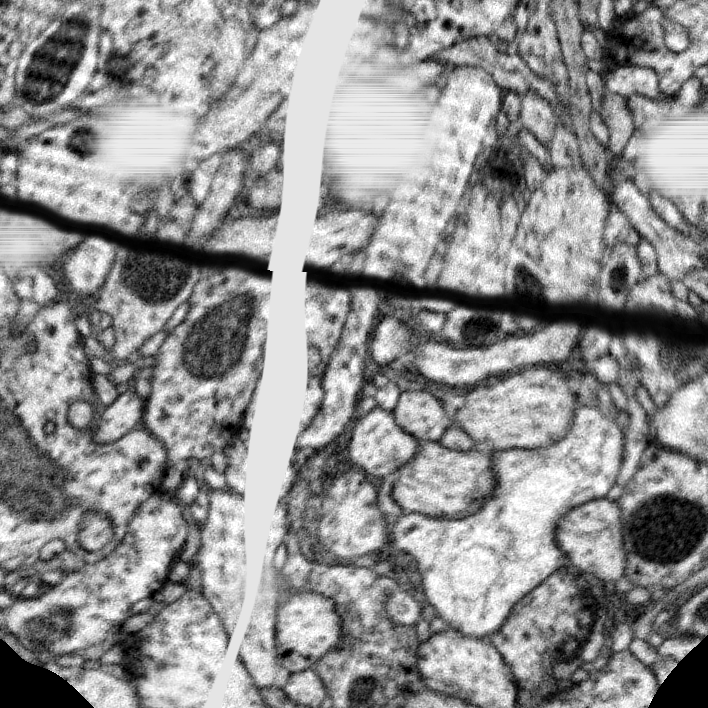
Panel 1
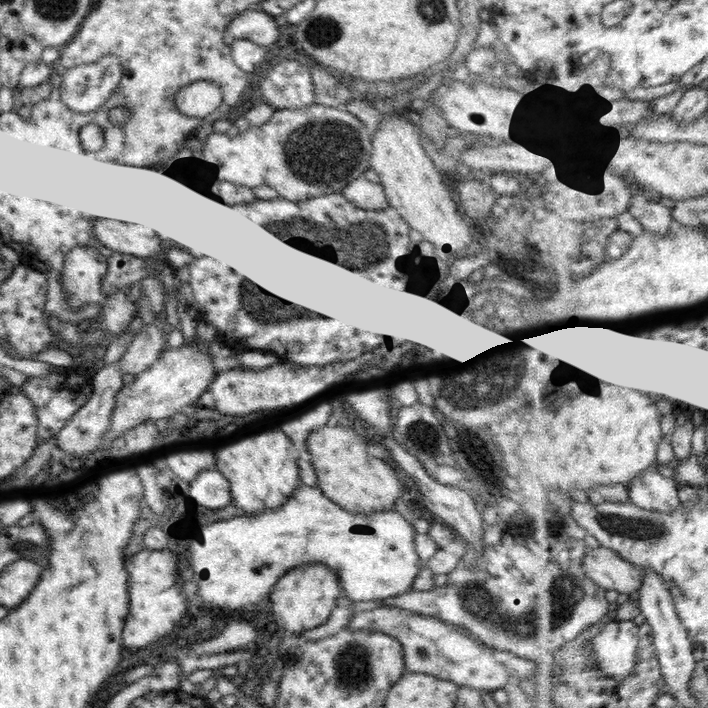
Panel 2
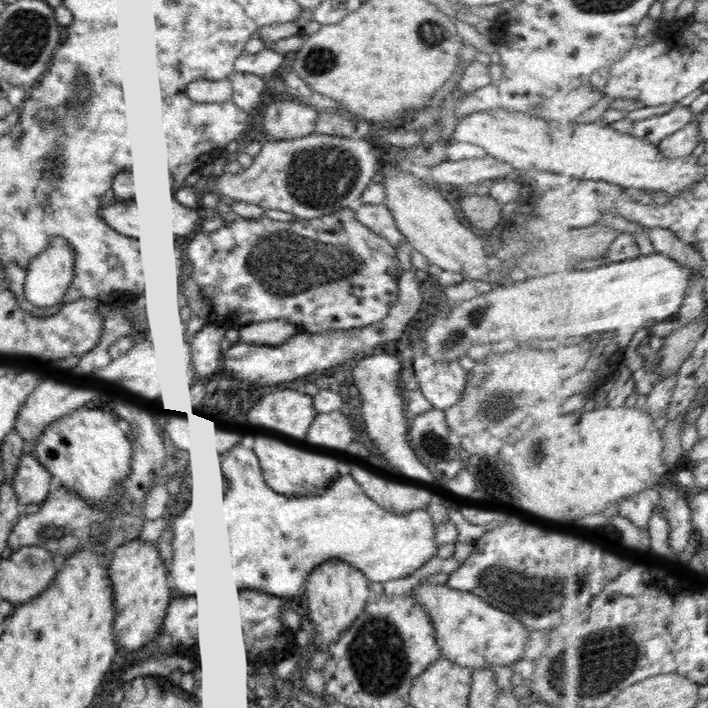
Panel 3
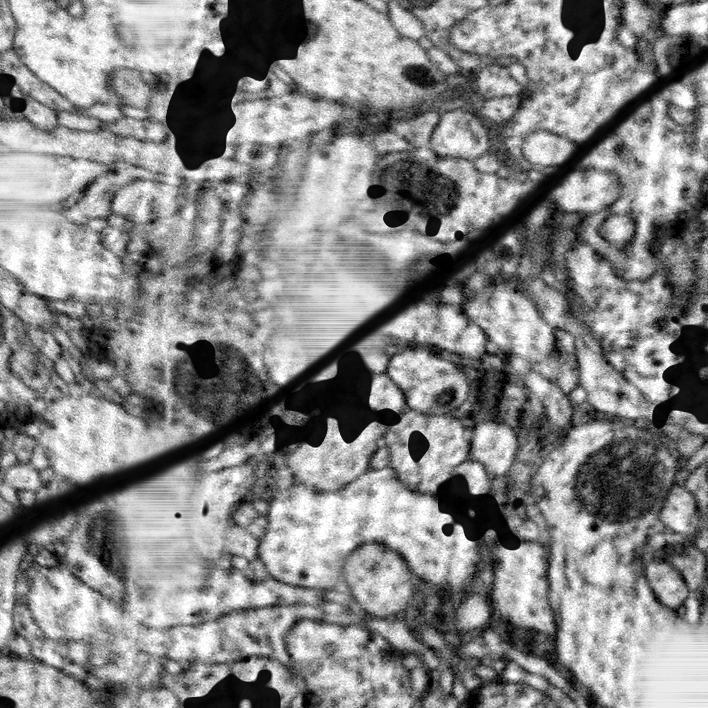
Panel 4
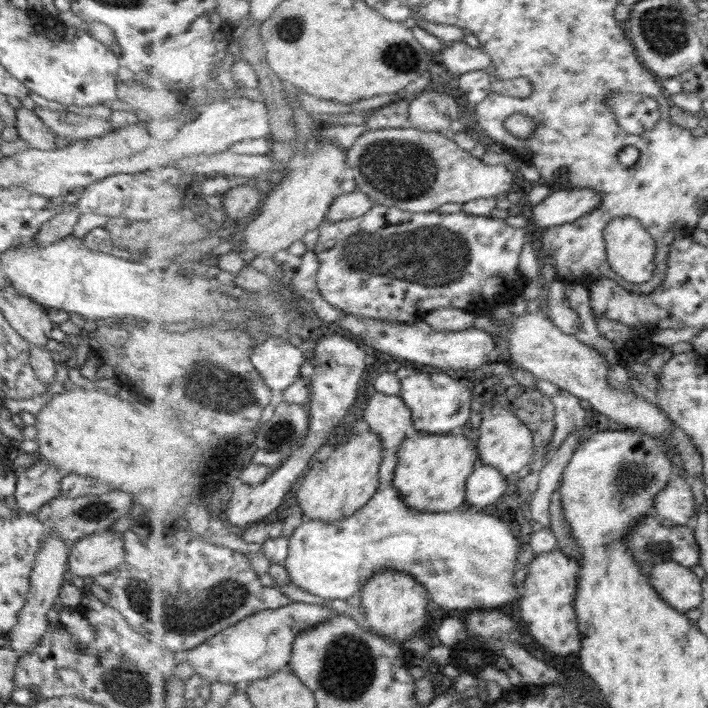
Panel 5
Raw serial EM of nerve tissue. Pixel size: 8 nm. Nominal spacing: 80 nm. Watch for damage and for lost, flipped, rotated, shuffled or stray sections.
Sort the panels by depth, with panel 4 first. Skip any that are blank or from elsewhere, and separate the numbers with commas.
4, 2, 5, 3, 1

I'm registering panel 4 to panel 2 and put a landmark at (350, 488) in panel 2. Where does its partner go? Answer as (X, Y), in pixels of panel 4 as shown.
(335, 473)

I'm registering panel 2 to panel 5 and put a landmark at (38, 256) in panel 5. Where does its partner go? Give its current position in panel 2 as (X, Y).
(680, 265)

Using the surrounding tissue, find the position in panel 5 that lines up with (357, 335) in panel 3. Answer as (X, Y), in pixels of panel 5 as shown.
(360, 324)

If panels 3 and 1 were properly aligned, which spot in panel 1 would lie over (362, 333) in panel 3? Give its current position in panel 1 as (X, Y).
(350, 322)

